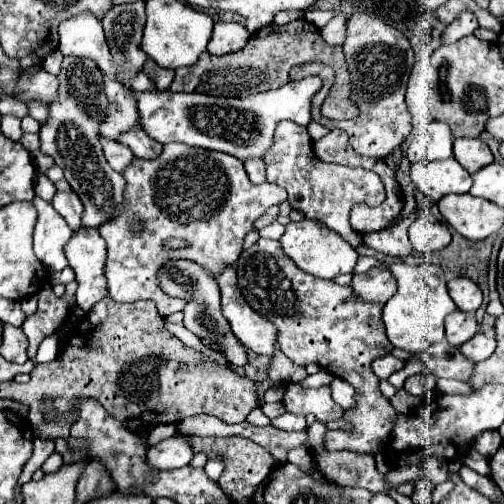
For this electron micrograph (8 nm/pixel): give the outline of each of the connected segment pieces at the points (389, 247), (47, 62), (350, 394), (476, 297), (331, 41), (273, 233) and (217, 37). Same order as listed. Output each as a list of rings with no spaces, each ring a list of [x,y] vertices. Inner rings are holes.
[[[414,211],[410,217],[404,217],[398,225],[390,227],[390,229],[384,229],[384,231],[378,231],[378,233],[370,233],[370,235],[364,235],[364,243],[380,253],[386,253],[386,255],[392,255],[392,257],[408,257],[410,251],[412,251],[412,245],[408,241],[408,227],[410,223],[418,217],[420,213]]]
[[[56,49],[56,51],[48,55],[48,57],[46,57],[46,59],[42,62],[42,67],[47,72],[57,75],[61,70],[62,60],[62,53]]]
[[[336,377],[330,387],[332,387],[332,397],[334,397],[334,401],[336,401],[340,407],[344,407],[344,409],[354,409],[354,407],[356,407],[354,387],[352,387],[350,383],[346,383],[344,379]]]
[[[456,277],[448,281],[448,293],[460,311],[476,313],[476,309],[482,305],[480,287],[468,277]]]
[[[336,15],[324,29],[322,35],[328,41],[328,45],[342,45],[346,41],[346,21],[348,15]]]
[[[274,221],[272,225],[268,225],[268,227],[260,229],[258,233],[260,233],[260,237],[268,237],[268,239],[280,239],[280,237],[284,235],[284,225],[280,225],[278,221]]]
[[[216,23],[212,39],[208,43],[208,51],[212,55],[224,55],[224,53],[236,53],[246,45],[250,37],[250,31],[242,23]]]

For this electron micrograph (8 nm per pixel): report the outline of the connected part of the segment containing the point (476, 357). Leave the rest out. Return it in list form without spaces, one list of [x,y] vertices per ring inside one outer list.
[[[476,333],[468,343],[464,343],[460,347],[460,351],[464,351],[464,355],[468,355],[468,359],[472,361],[484,361],[488,359],[496,349],[496,339],[494,337],[488,337],[484,333]]]

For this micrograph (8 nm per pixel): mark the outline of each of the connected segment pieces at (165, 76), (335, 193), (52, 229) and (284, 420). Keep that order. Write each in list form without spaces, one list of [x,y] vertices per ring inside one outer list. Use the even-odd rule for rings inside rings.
[[[148,57],[148,61],[144,63],[144,69],[142,69],[150,81],[156,85],[156,89],[168,89],[172,79],[174,79],[174,71],[172,69],[164,69],[164,67],[158,67],[154,59]]]
[[[280,121],[274,131],[274,143],[264,155],[266,175],[270,183],[276,183],[288,191],[288,203],[292,209],[300,209],[306,217],[324,223],[336,231],[354,248],[362,244],[362,235],[350,225],[350,207],[354,203],[366,203],[371,207],[385,199],[385,190],[380,177],[374,171],[350,169],[344,165],[324,163],[314,155],[312,139],[308,131],[292,121]]]
[[[34,199],[34,203],[38,209],[33,235],[34,253],[50,273],[60,271],[68,265],[62,245],[72,237],[72,229],[48,201]]]
[[[284,413],[276,419],[272,419],[272,425],[282,431],[302,431],[306,427],[306,417],[294,415],[294,413]]]

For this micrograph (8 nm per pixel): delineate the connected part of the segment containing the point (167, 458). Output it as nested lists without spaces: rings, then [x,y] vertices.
[[[178,429],[172,437],[150,447],[148,463],[156,469],[178,469],[178,467],[188,465],[190,459],[194,457],[194,449],[188,439],[190,435],[192,433]]]

